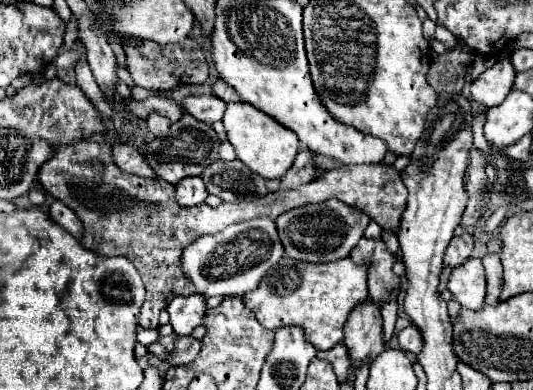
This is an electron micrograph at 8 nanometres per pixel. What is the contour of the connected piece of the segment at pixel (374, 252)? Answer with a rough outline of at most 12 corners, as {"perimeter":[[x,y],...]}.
{"perimeter":[[361,237],[351,251],[369,263],[369,299],[377,307],[397,295],[401,279],[383,241]]}

